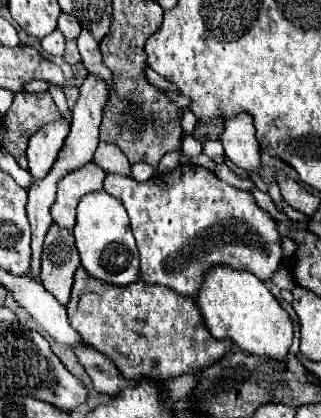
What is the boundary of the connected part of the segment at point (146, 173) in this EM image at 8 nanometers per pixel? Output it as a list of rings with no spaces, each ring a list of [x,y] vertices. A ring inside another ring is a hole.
[[[136,163],[131,165],[131,177],[136,181],[146,181],[151,177],[157,175],[156,168],[146,164],[146,163]]]

